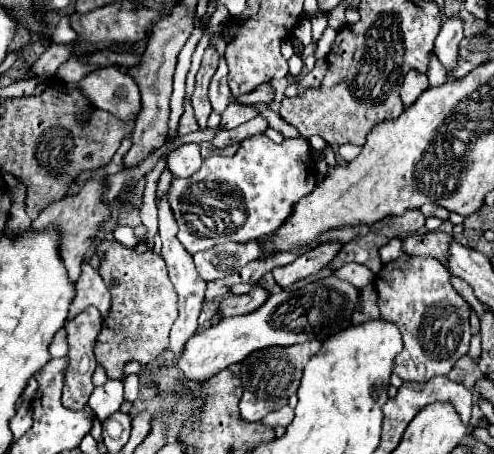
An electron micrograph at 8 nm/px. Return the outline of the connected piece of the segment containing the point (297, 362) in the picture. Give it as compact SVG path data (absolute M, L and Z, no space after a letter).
M308 341L296 347L268 347L264 351L256 351L256 355L248 355L242 363L240 381L244 387L244 395L240 401L240 415L246 421L264 419L274 407L288 405L288 397L298 391L298 383L302 379L304 365L312 355L320 351L320 341Z

